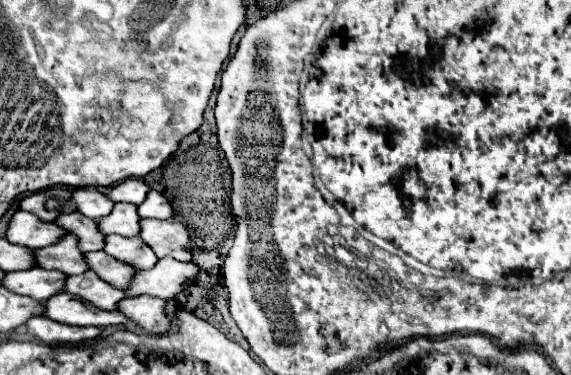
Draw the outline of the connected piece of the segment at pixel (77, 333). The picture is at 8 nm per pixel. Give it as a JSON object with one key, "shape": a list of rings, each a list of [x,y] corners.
{"shape":[[[46,316],[32,318],[26,324],[34,338],[38,338],[44,344],[62,344],[62,342],[80,342],[80,340],[92,340],[102,334],[102,328],[98,326],[68,326],[68,324],[56,324],[56,320],[48,320]]]}

